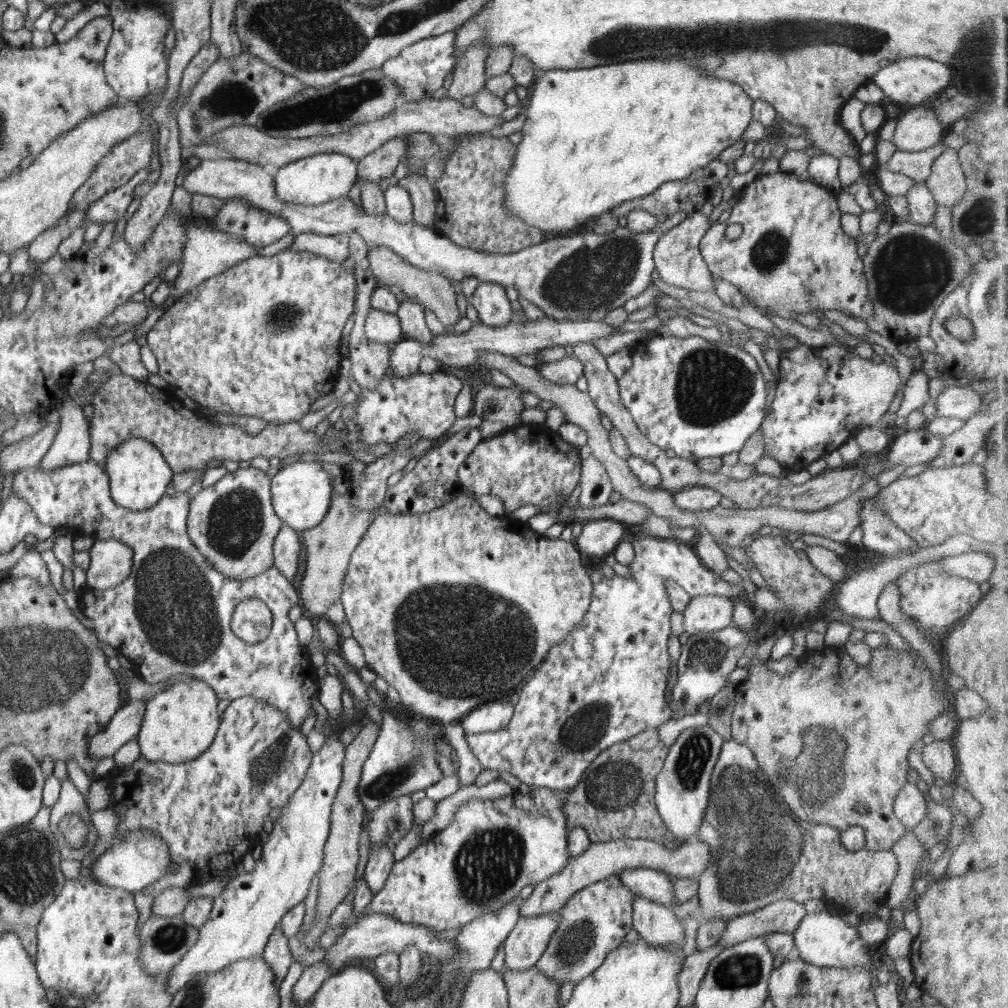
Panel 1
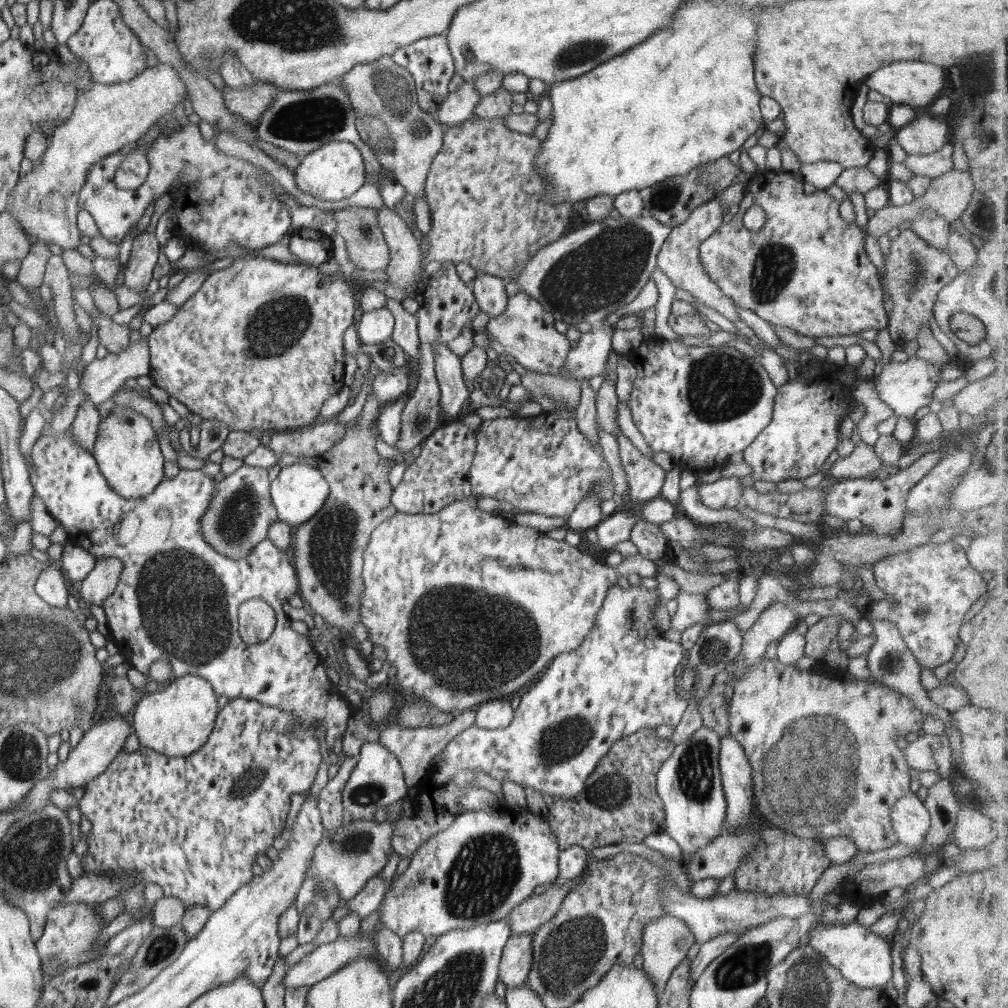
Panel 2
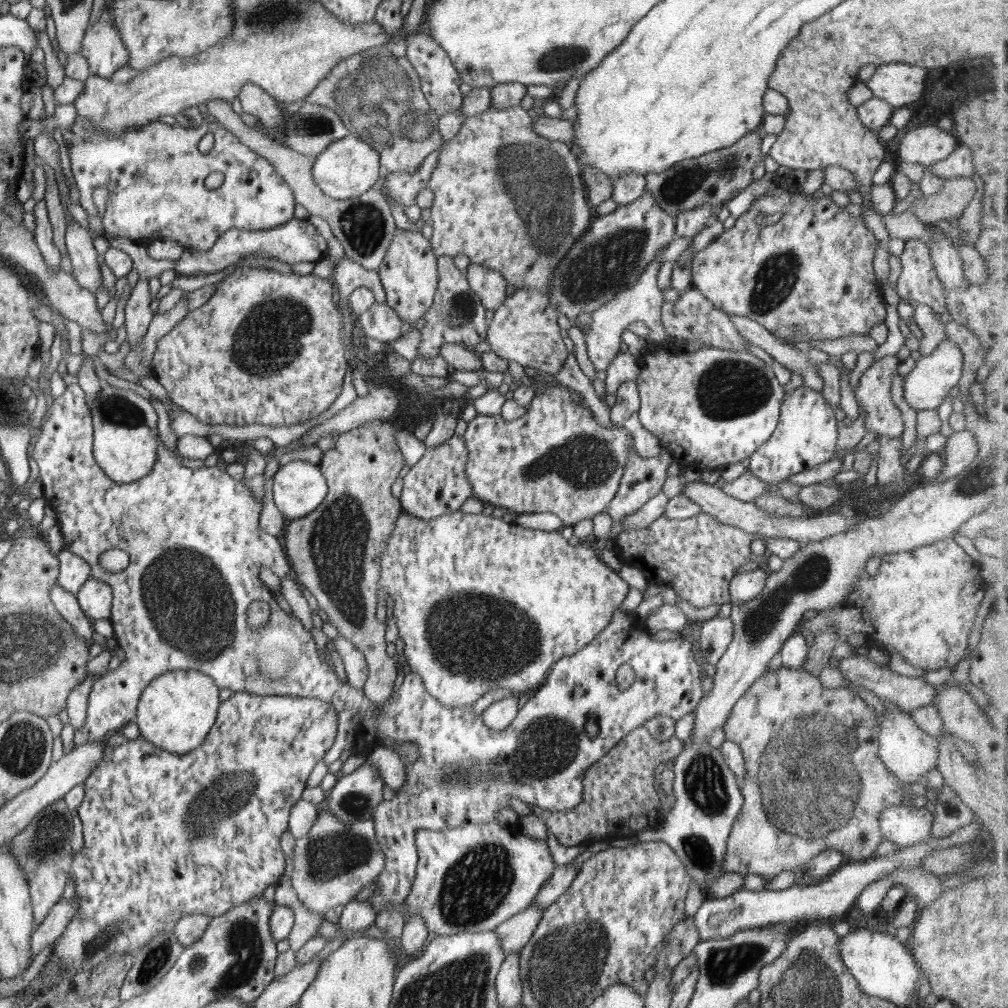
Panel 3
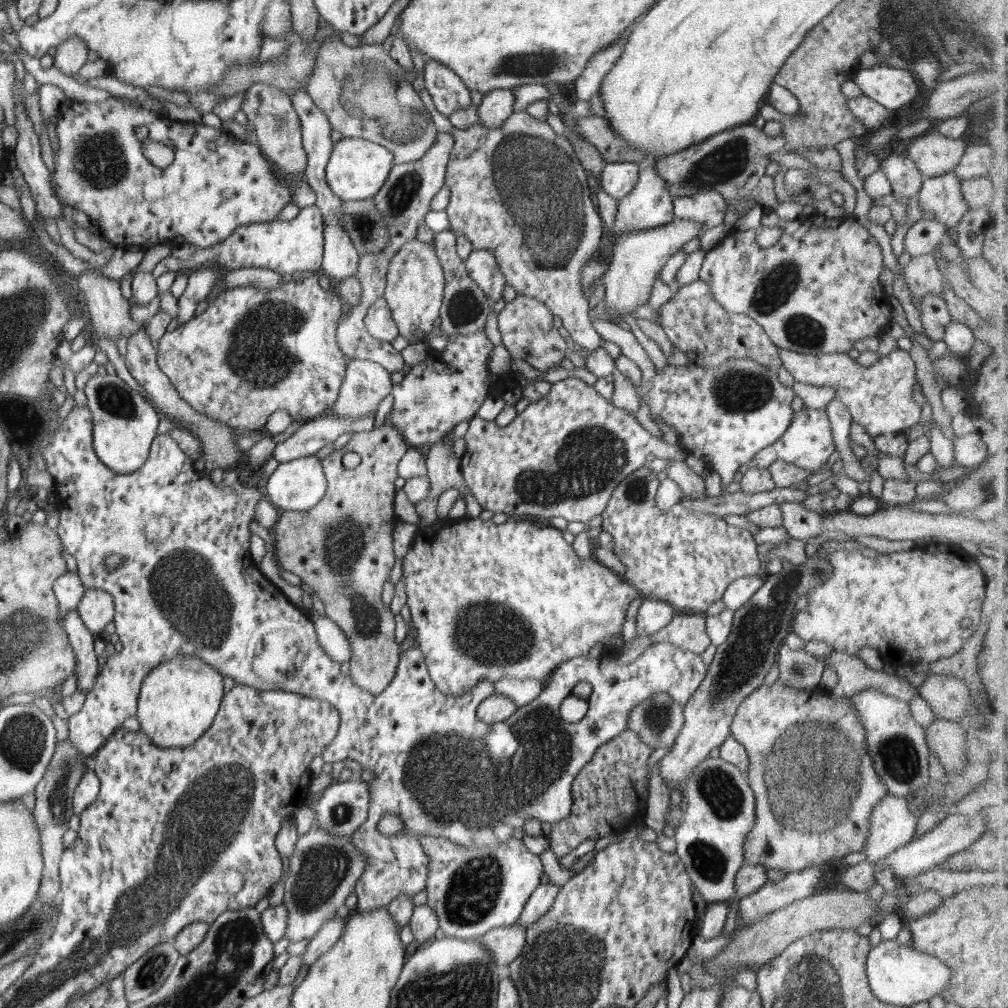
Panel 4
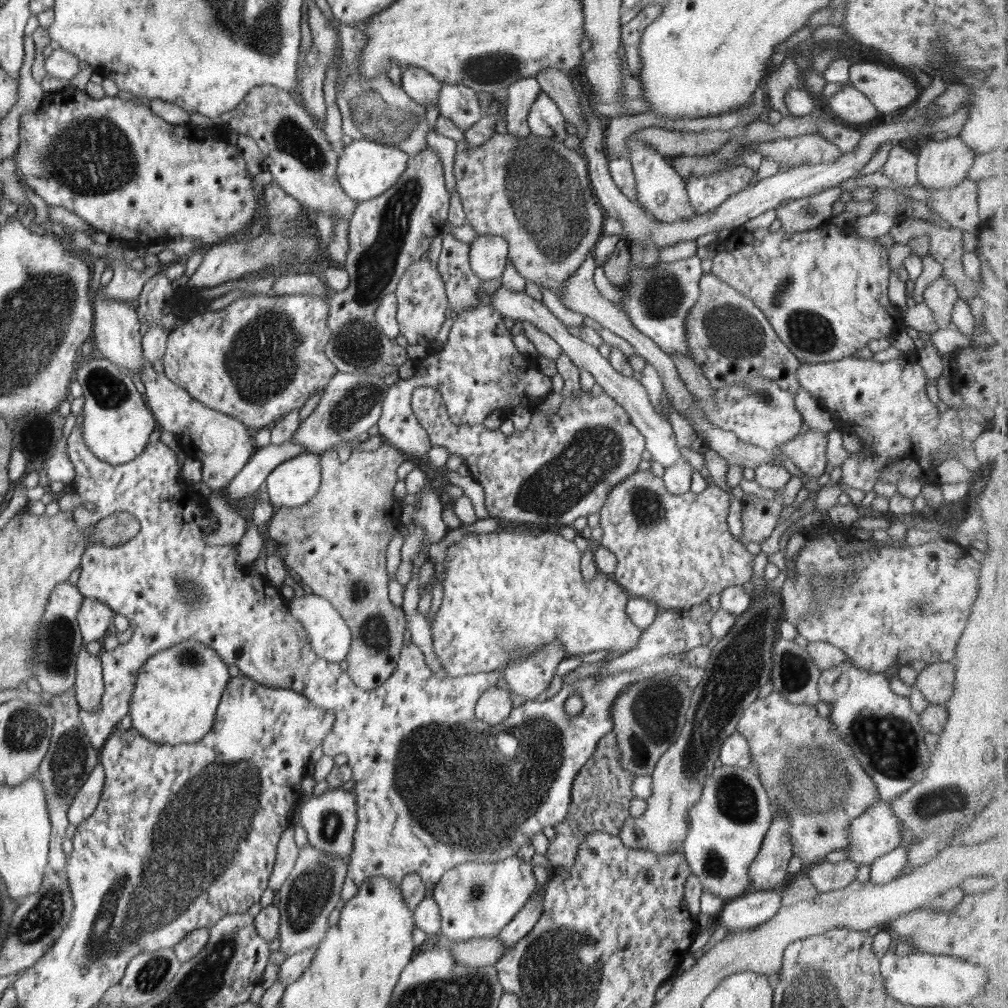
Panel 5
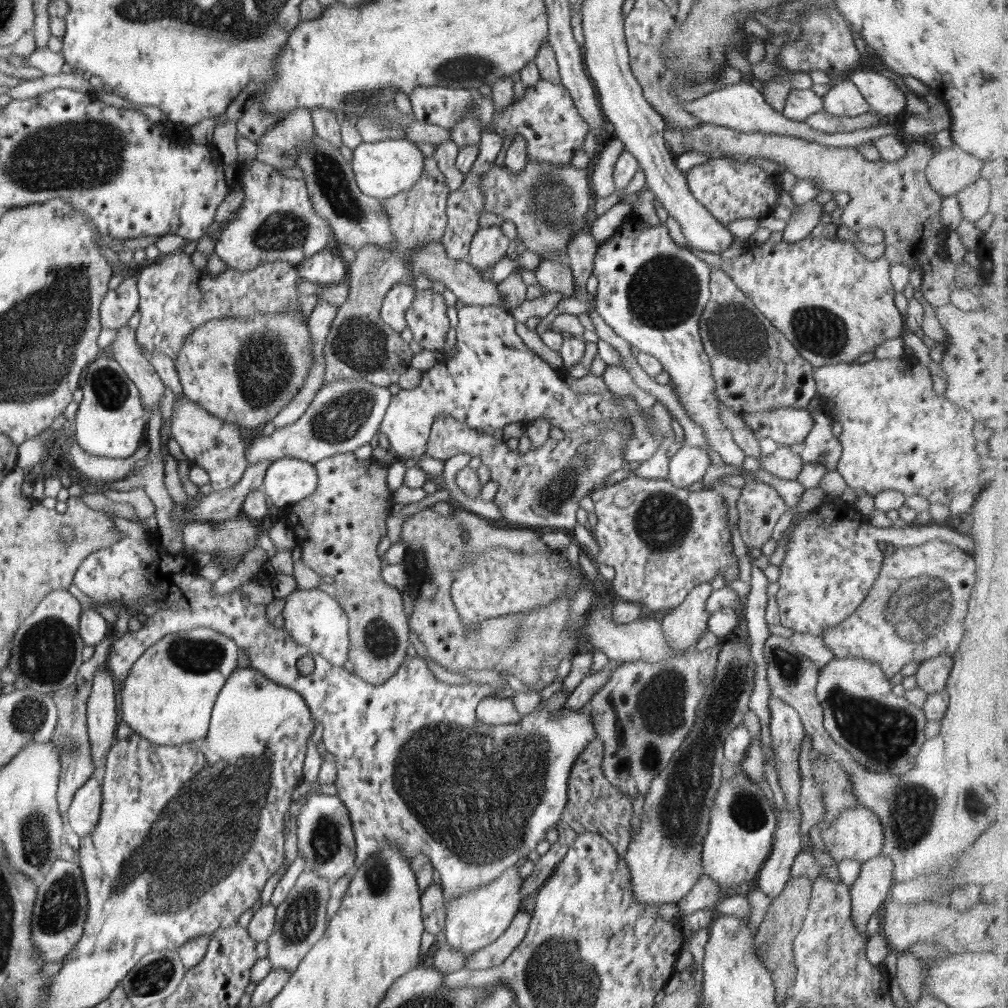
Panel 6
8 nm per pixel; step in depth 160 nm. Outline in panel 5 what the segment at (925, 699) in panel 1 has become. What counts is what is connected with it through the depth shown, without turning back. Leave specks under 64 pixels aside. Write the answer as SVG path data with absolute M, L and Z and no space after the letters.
M772 692L764 699L751 702L743 710L737 731L746 737L750 745L754 761L751 768L757 773L759 781L766 789L773 818L776 818L778 812L790 818L790 829L786 834L790 836L793 856L802 859L803 869L824 861L830 852L846 851L850 844L847 835L848 826L854 818L864 814L878 801L877 786L872 777L865 773L860 761L851 752L851 748L841 739L839 732L827 719L818 715L816 705L792 704L778 693Z

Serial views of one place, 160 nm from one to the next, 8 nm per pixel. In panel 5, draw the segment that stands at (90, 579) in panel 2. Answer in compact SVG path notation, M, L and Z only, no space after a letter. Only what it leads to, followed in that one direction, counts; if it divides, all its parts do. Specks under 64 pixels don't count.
M84 598L77 621L84 643L94 642L108 634L115 613L106 603L97 598Z

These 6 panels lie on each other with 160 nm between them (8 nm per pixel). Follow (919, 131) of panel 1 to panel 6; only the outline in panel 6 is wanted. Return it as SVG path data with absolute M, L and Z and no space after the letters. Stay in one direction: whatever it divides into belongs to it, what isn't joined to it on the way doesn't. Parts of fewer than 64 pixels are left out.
M958 145L932 153L926 165L927 181L938 194L956 195L981 177L986 161L964 152Z

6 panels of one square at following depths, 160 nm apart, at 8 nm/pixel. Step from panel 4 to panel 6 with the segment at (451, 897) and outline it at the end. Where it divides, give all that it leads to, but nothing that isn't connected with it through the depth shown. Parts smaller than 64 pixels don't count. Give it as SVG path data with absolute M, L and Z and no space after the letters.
M512 866L494 882L451 898L450 902L446 902L446 944L469 957L500 938L519 913L520 902L524 898L521 895L523 884L524 880L520 877L518 866Z

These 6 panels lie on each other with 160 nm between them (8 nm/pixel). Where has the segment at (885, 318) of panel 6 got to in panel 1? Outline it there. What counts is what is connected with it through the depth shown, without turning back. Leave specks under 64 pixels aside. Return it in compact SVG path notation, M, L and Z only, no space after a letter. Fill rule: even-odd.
M778 172L753 176L751 183L740 191L738 199L730 217L723 223L712 224L699 244L703 259L713 276L737 286L763 314L792 321L795 321L796 314L819 315L823 309L850 312L853 318L861 318L866 322L875 316L863 258L856 253L857 239L846 234L841 227L837 191ZM730 224L740 224L743 228L736 240L726 239L725 230Z

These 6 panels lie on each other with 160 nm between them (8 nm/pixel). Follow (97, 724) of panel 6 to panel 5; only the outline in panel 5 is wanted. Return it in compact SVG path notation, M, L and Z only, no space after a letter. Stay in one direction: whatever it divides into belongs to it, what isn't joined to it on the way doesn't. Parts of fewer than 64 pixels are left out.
M83 642L76 659L76 678L74 690L78 704L84 710L99 710L104 694L103 668L99 656L90 655Z

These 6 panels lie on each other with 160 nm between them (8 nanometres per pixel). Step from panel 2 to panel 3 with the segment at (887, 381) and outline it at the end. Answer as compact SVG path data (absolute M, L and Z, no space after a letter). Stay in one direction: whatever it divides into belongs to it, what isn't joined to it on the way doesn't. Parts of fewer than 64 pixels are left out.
M944 338L930 355L917 356L914 369L904 378L904 399L918 413L924 410L937 410L948 397L948 393L962 380L963 354L956 342Z

